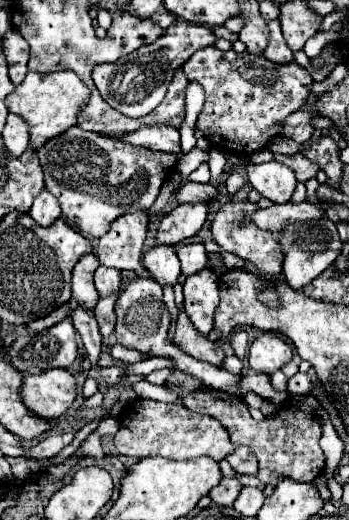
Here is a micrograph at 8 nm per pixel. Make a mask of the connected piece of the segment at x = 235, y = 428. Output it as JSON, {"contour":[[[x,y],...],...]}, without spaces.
{"contour":[[[201,387],[189,395],[181,393],[181,399],[183,405],[189,407],[191,411],[217,419],[229,431],[229,437],[233,439],[235,445],[247,445],[257,455],[259,459],[257,477],[263,485],[275,487],[275,479],[279,477],[289,477],[297,483],[311,483],[315,481],[315,477],[319,477],[319,473],[325,467],[325,455],[319,447],[319,437],[321,437],[319,419],[315,415],[299,411],[291,403],[281,405],[277,409],[277,417],[255,421],[249,415],[249,407],[245,405],[245,401],[225,391],[213,391]]]}

